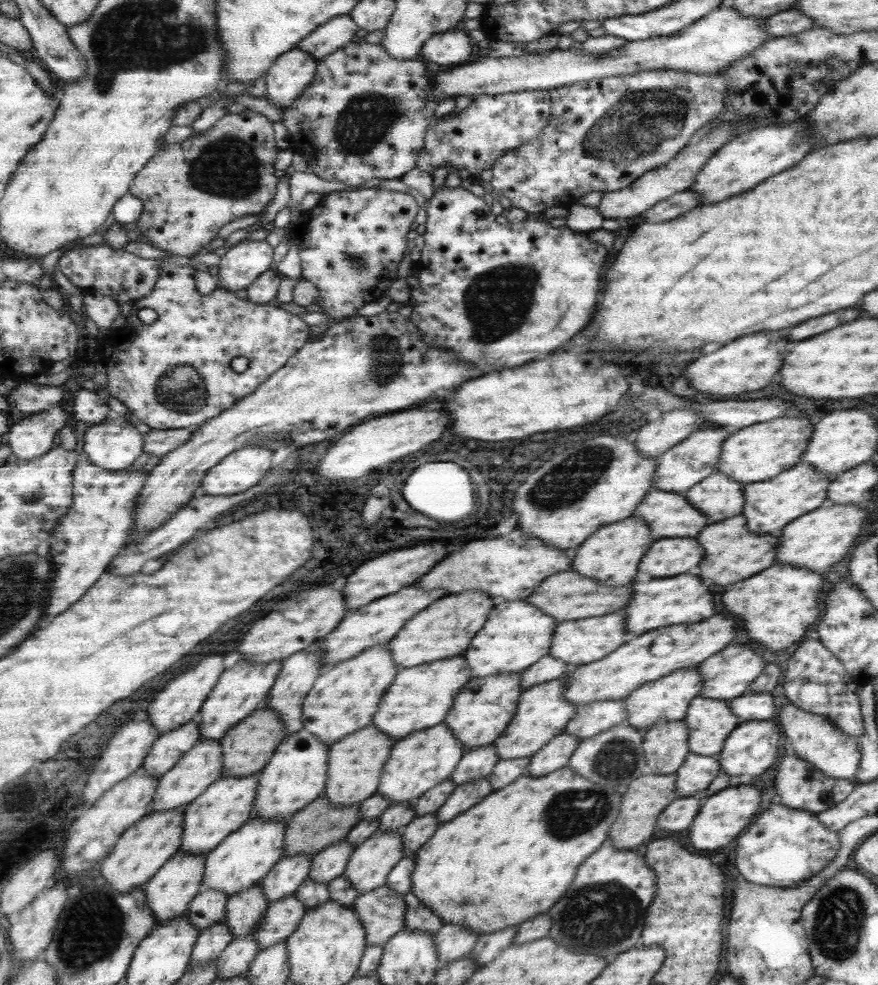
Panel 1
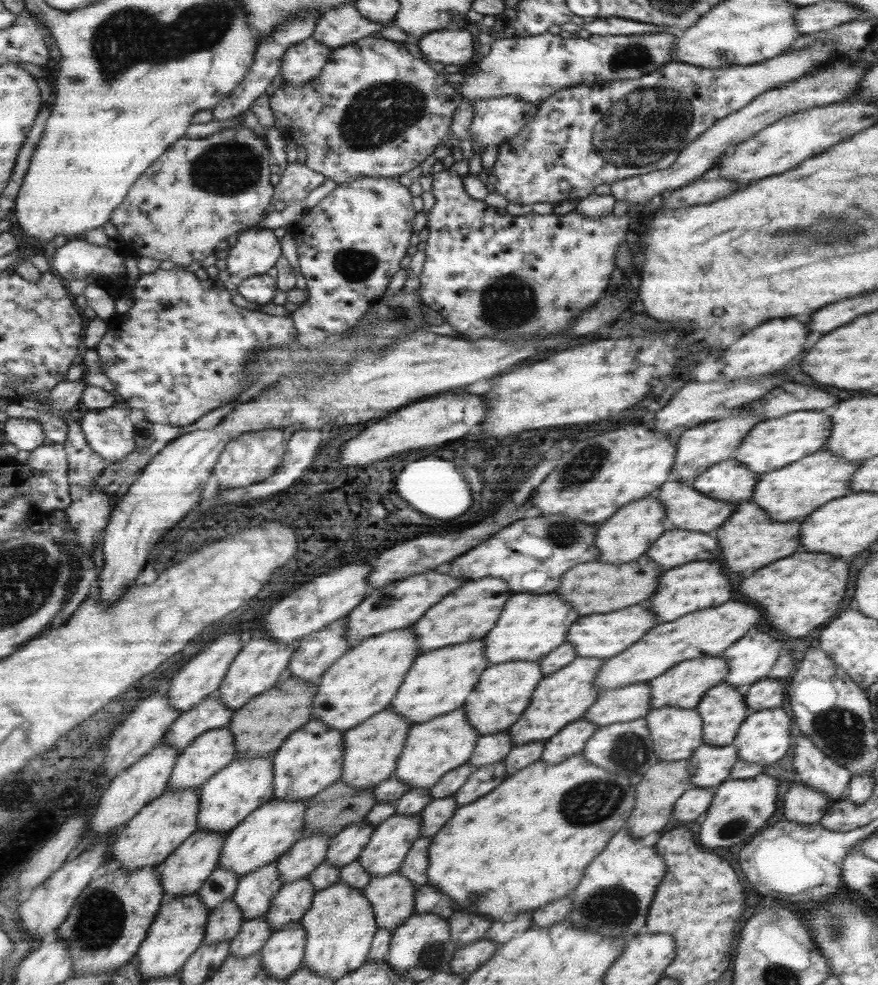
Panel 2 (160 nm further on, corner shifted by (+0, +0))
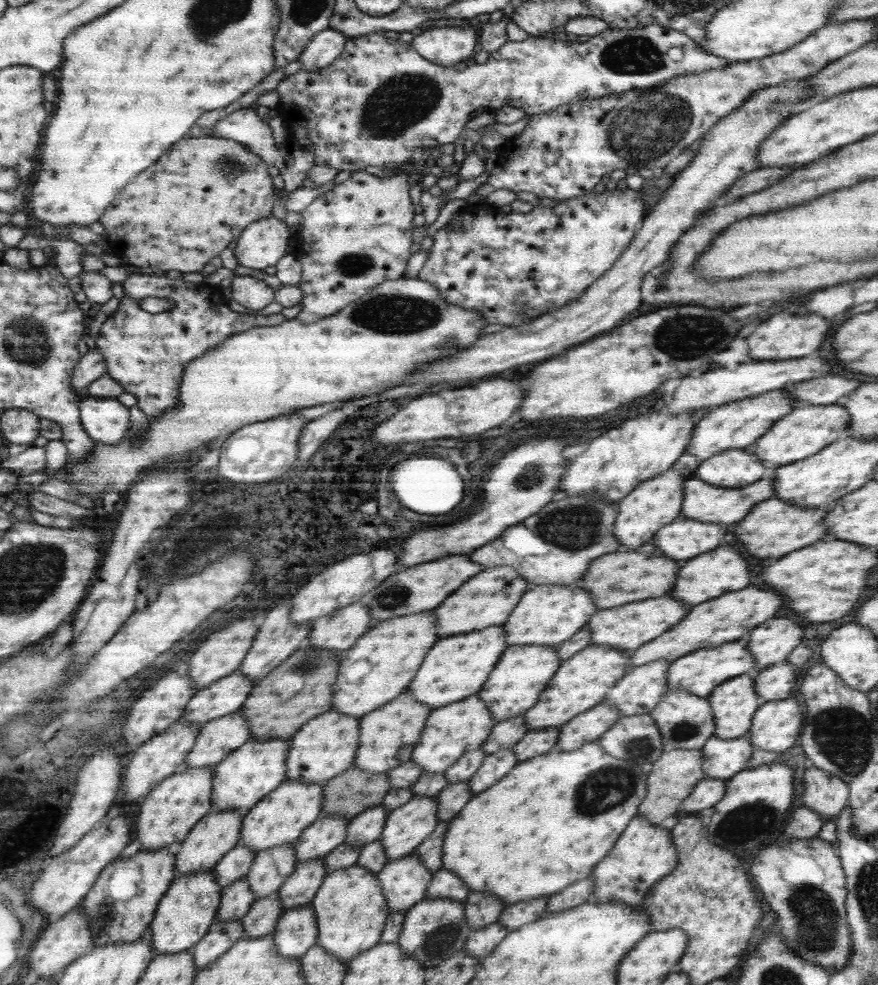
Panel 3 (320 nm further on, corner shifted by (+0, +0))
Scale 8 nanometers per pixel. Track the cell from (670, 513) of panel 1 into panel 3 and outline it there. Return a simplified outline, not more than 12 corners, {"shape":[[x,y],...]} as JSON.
{"shape":[[773,469],[739,488],[684,479],[680,514],[709,524],[739,523],[774,496]]}

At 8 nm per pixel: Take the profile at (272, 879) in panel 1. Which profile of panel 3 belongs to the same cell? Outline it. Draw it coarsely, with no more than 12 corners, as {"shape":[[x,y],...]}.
{"shape":[[320,814],[292,843],[295,866],[343,843],[348,820]]}

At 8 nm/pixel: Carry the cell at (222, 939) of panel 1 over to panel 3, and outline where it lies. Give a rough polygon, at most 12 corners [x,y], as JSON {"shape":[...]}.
{"shape":[[245,879],[220,890],[215,922],[235,922],[254,898]]}

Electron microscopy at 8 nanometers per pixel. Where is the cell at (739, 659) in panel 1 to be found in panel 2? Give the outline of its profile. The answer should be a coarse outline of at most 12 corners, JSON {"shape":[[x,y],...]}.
{"shape":[[749,630],[721,652],[721,682],[743,693],[782,652],[768,633]]}

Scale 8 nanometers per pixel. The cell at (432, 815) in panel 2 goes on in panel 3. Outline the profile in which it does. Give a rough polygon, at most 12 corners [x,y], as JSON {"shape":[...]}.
{"shape":[[468,781],[435,796],[437,823],[453,818],[473,795]]}

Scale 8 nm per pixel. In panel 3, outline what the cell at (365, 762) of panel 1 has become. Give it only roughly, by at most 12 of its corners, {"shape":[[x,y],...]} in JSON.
{"shape":[[405,690],[359,718],[353,766],[410,760],[430,708]]}

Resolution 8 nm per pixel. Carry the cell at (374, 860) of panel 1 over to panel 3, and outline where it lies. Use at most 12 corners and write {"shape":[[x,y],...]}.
{"shape":[[435,797],[387,813],[377,841],[386,862],[409,855],[437,823]]}

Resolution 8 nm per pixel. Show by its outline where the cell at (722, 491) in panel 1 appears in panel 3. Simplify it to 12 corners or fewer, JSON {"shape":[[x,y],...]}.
{"shape":[[749,449],[723,450],[691,476],[739,488],[771,475]]}

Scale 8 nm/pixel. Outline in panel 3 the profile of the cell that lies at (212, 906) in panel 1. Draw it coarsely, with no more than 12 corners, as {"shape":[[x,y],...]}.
{"shape":[[237,843],[213,868],[219,890],[247,873],[254,858]]}

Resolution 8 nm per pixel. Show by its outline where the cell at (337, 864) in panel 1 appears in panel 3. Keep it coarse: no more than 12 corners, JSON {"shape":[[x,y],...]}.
{"shape":[[383,805],[348,820],[343,843],[377,842],[387,813]]}

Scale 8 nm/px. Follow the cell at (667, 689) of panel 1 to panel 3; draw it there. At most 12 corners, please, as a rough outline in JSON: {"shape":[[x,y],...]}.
{"shape":[[747,640],[685,653],[668,664],[666,691],[707,698],[756,664]]}

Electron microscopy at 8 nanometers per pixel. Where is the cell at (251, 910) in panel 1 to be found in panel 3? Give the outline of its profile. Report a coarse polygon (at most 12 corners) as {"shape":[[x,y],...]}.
{"shape":[[292,843],[254,854],[243,877],[254,899],[275,897],[295,867]]}

